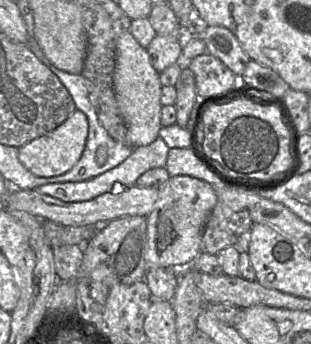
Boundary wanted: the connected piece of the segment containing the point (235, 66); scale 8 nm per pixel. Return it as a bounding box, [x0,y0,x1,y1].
[199,26,251,78]

